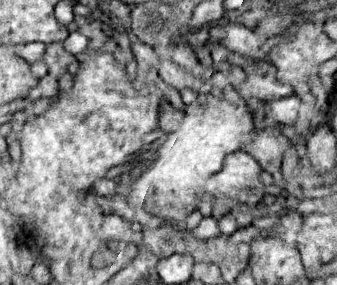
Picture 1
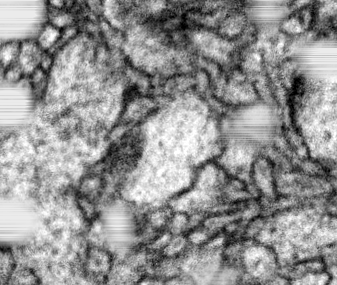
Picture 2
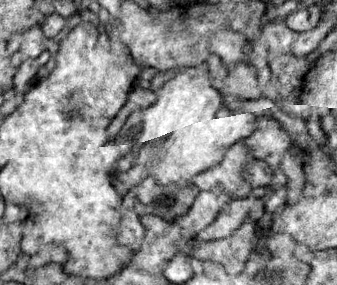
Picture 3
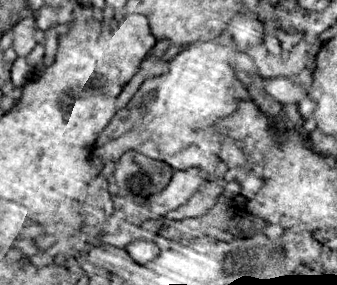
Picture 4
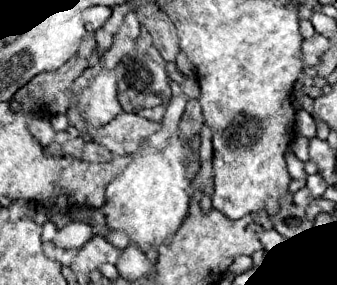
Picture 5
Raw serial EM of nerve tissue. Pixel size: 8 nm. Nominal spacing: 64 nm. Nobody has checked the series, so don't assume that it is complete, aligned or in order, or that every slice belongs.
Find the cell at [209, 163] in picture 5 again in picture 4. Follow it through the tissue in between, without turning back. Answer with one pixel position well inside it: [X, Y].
[150, 68]

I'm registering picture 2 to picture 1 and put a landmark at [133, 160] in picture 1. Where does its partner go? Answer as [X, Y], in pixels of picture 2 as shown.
[112, 156]

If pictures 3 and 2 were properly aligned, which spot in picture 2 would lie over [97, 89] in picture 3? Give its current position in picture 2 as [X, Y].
[92, 102]

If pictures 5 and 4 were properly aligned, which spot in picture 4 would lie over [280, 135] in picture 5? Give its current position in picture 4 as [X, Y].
[46, 79]

